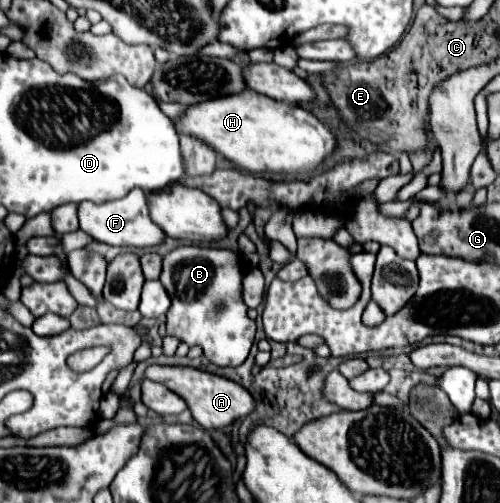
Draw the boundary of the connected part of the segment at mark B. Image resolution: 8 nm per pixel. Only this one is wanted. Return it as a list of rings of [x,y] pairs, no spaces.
[[[182,246],[168,252],[164,256],[162,274],[160,274],[160,282],[164,284],[172,300],[172,306],[166,312],[166,332],[170,336],[178,336],[188,346],[194,346],[194,344],[202,346],[204,356],[216,366],[240,366],[252,348],[254,332],[256,332],[256,324],[246,316],[248,306],[242,300],[242,278],[248,274],[248,270],[250,270],[248,262],[242,260],[242,256],[238,256],[236,252],[226,248],[196,248],[196,250],[190,248],[188,250],[188,246]]]

